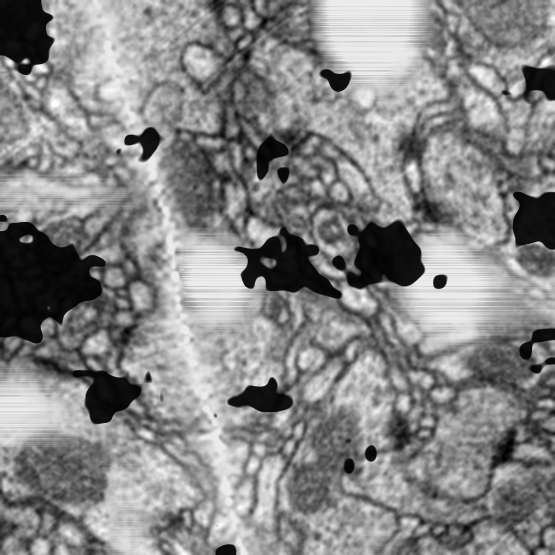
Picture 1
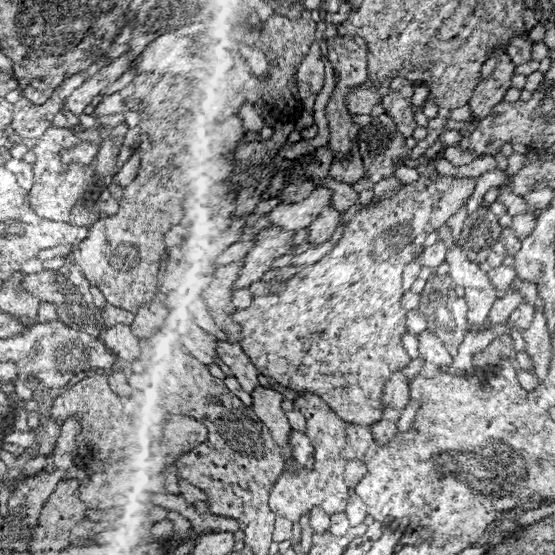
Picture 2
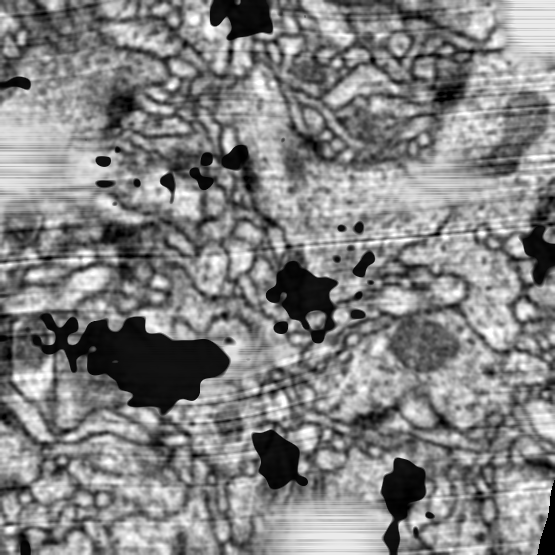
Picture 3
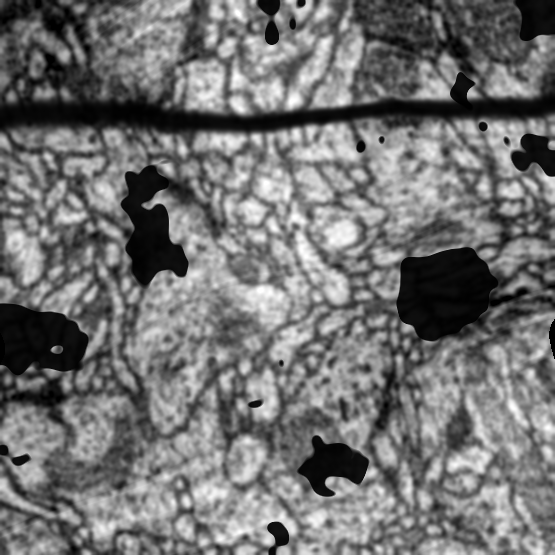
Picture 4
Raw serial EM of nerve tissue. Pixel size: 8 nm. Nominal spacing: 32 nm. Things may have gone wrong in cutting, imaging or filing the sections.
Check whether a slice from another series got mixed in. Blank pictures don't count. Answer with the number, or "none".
none

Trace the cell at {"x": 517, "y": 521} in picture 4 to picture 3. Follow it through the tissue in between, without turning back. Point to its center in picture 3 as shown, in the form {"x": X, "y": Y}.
{"x": 464, "y": 534}

